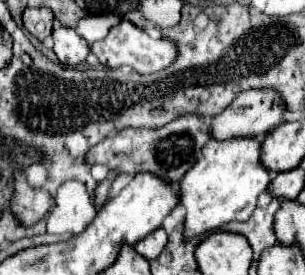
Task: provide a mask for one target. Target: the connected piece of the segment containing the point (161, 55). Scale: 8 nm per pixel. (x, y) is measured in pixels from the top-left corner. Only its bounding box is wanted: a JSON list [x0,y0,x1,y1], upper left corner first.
[91,22,175,74]

